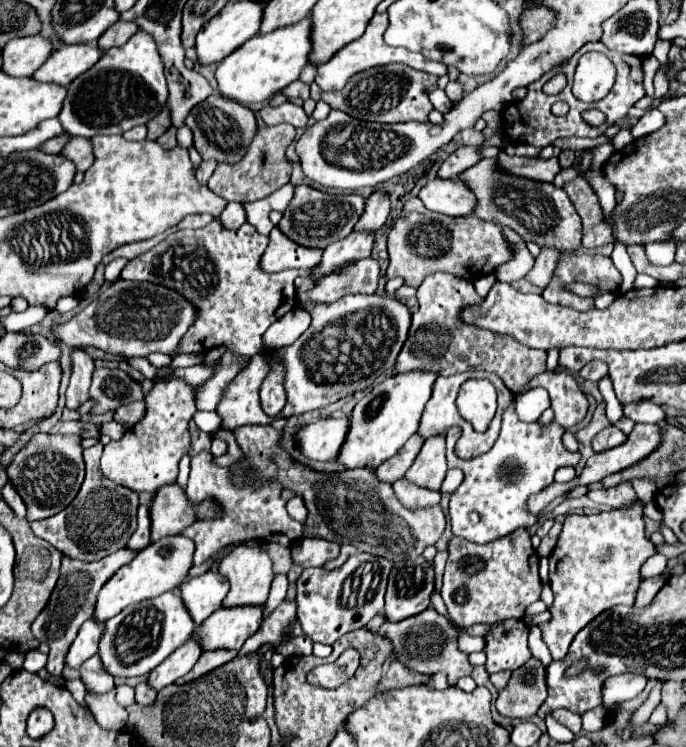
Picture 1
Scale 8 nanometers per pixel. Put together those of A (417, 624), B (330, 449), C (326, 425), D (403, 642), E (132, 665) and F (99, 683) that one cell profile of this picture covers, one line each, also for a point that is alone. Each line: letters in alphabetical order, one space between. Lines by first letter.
A D
B C
E
F

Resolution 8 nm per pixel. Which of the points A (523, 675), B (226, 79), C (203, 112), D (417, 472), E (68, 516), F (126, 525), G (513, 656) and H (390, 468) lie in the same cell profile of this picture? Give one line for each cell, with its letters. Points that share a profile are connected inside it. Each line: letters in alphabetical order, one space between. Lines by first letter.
A
B
C
D
E F
G
H

